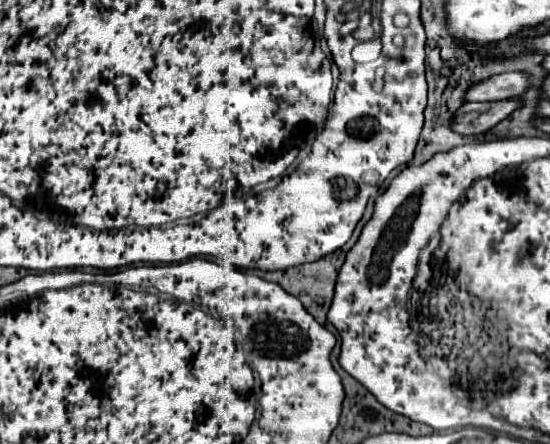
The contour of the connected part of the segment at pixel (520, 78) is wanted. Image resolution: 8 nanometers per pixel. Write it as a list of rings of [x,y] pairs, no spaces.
[[[503,73],[493,75],[485,81],[471,85],[465,91],[465,101],[501,101],[517,97],[525,91],[527,75],[523,73]]]

